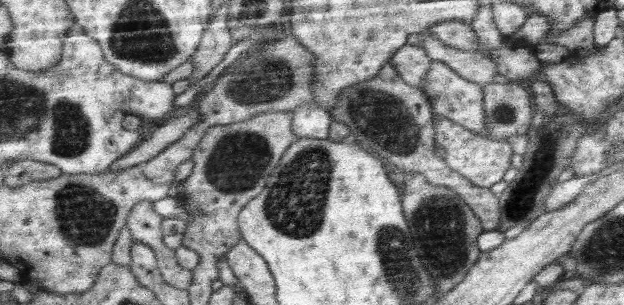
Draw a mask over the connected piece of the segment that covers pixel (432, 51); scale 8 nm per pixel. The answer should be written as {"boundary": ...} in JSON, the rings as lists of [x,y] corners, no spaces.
{"boundary":[[[425,34],[422,48],[432,60],[448,64],[453,71],[473,83],[486,86],[497,76],[495,61],[491,61],[491,58],[483,55],[481,51],[465,51],[445,45],[435,34]]]}

